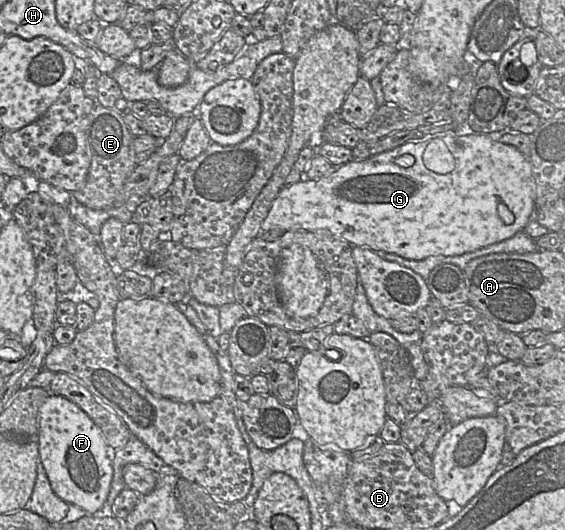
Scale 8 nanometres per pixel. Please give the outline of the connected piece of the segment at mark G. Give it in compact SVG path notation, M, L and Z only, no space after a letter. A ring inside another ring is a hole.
M447 131L432 134L425 141L405 143L363 161L349 161L320 179L303 178L292 185L283 186L261 223L261 231L273 227L284 231L329 230L352 246L394 253L409 260L459 256L509 239L523 231L532 218L535 197L536 184L530 161L516 147L495 141L487 134L459 136L454 131ZM436 138L446 144L455 159L455 168L446 174L430 171L423 163L426 147ZM405 154L415 158L411 167L404 168L396 164L396 159Z

